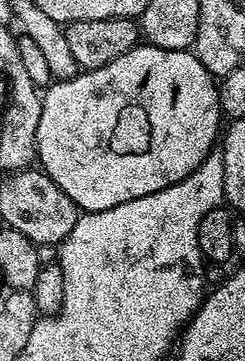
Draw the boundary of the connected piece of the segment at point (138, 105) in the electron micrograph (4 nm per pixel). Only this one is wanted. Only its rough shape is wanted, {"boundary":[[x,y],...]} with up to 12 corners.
{"boundary":[[192,51],[44,89],[37,160],[81,212],[183,182],[223,128]]}

